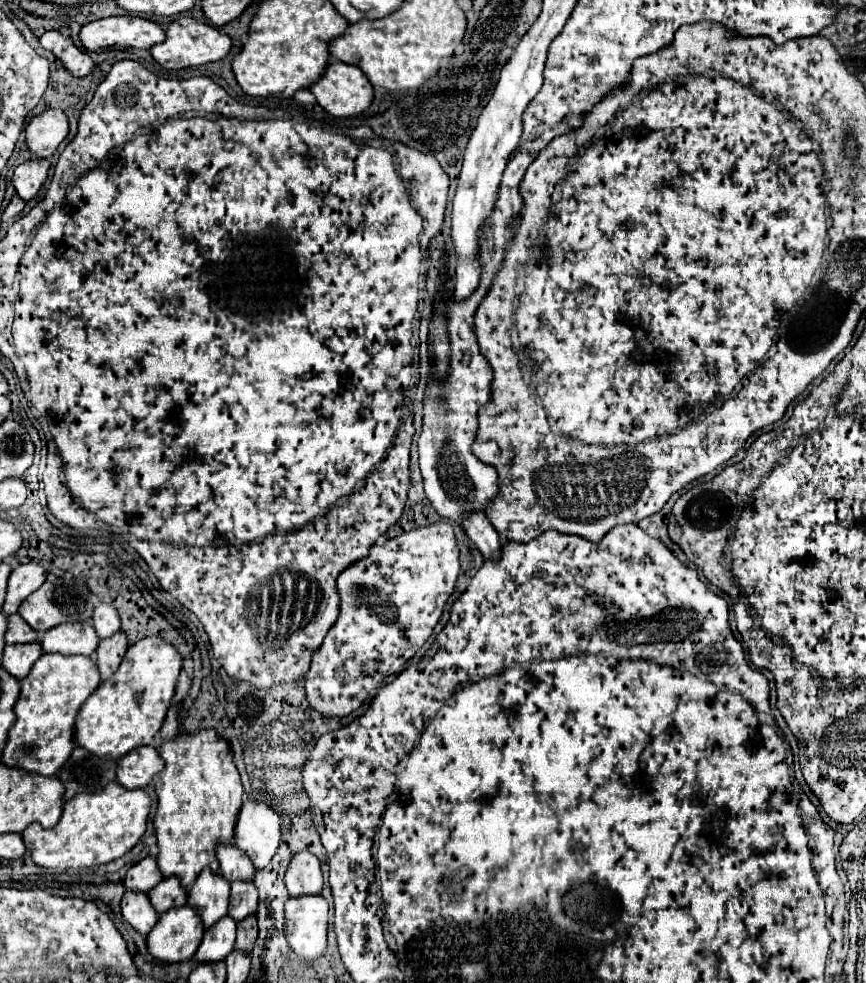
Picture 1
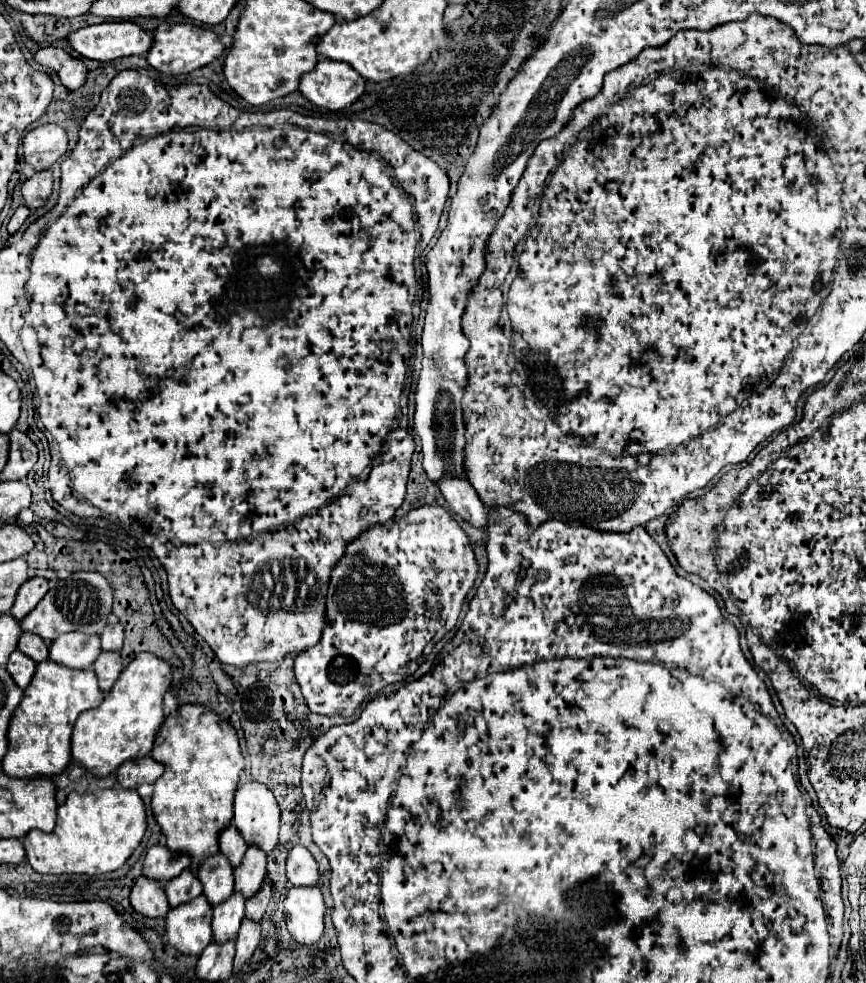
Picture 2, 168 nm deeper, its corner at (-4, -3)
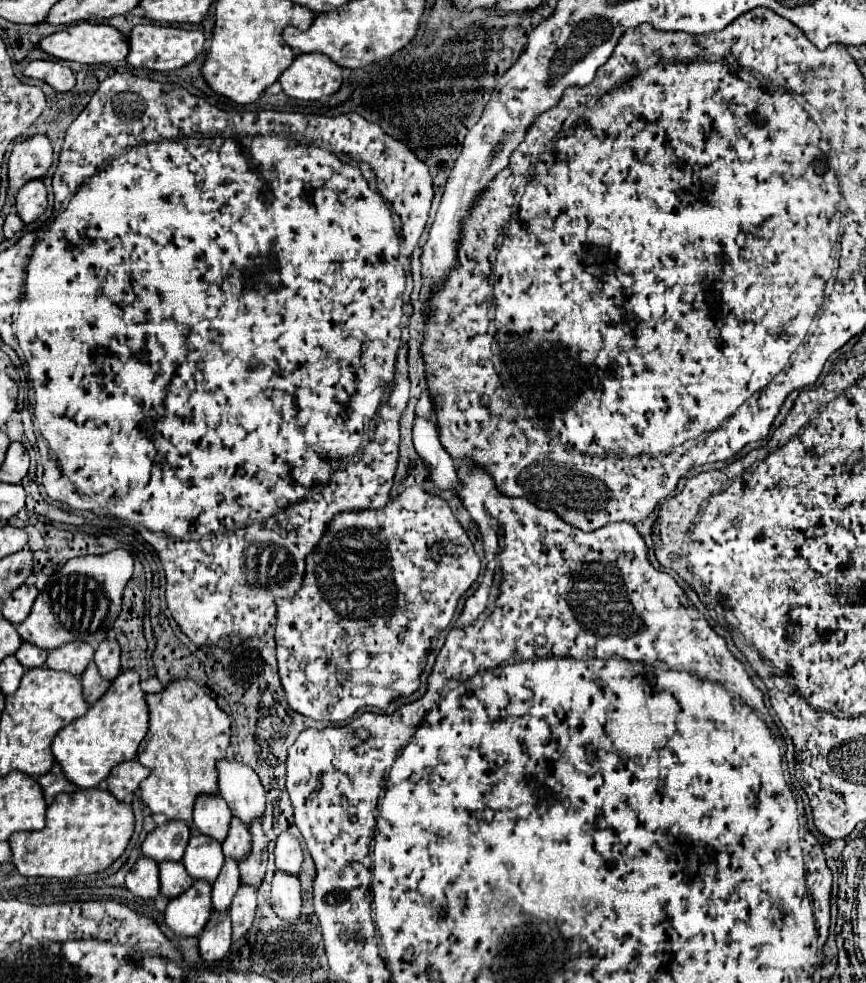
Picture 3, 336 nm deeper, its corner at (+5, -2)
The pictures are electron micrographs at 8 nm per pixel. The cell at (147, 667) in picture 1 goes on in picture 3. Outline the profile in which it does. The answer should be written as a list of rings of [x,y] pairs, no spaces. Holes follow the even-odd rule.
[[[136,669],[120,671],[110,689],[98,699],[86,715],[68,723],[56,735],[52,743],[52,753],[62,765],[64,775],[74,781],[80,789],[96,787],[102,779],[108,777],[110,769],[122,761],[128,761],[136,755],[140,741],[148,729],[148,705],[146,693],[140,687],[140,675]]]

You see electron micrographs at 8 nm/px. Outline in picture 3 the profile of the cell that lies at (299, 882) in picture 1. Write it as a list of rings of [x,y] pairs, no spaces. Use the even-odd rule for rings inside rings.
[[[282,833],[278,839],[276,839],[276,869],[278,871],[284,871],[284,873],[290,873],[290,875],[298,875],[300,873],[300,867],[302,867],[302,849],[300,849],[300,843],[288,835],[288,833]]]

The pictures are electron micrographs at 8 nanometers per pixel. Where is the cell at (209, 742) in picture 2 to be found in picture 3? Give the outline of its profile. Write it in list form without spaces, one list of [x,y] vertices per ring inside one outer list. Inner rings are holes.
[[[174,681],[158,695],[146,695],[150,709],[148,733],[140,743],[138,761],[150,769],[150,775],[140,783],[140,799],[150,809],[152,815],[164,815],[168,821],[184,821],[192,831],[196,831],[192,823],[194,801],[200,795],[218,795],[218,769],[216,763],[226,757],[230,747],[230,719],[216,705],[212,697],[208,697],[194,681]]]

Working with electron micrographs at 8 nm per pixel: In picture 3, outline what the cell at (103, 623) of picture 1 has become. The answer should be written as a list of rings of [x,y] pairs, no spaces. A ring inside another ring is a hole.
[[[104,639],[94,653],[94,663],[98,665],[102,677],[112,681],[120,673],[120,645]]]

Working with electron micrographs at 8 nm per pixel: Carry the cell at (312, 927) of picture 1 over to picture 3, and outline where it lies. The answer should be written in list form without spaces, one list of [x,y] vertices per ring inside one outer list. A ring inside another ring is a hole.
[[[274,873],[272,879],[272,893],[270,893],[272,907],[276,915],[286,923],[298,923],[302,915],[302,895],[300,895],[300,879],[290,877],[290,873]]]

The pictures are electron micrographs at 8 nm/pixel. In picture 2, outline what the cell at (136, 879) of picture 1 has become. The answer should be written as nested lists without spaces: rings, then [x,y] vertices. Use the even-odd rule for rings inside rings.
[[[155,844],[147,850],[145,862],[143,862],[143,876],[155,878],[159,882],[167,882],[179,876],[189,866],[191,866],[191,858],[187,858],[187,854],[171,854],[167,846]]]

